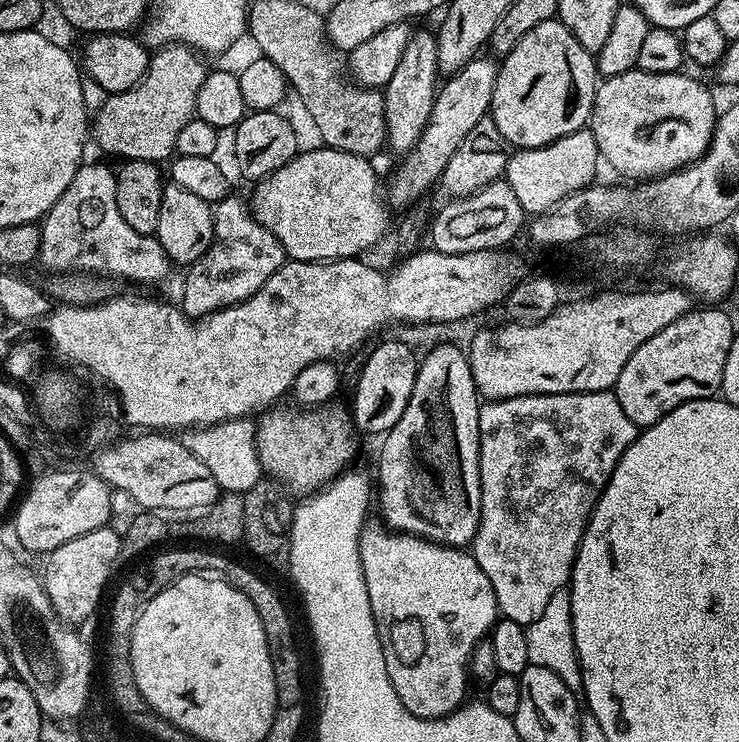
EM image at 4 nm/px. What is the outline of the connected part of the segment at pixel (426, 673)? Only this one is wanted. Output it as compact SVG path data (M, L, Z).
M365 523L360 531L360 561L362 570L366 578L366 594L370 594L370 610L374 614L376 629L382 642L382 654L386 658L386 670L390 674L390 682L406 710L423 720L437 720L443 716L448 716L456 711L461 704L465 703L470 685L470 665L474 650L491 633L492 625L498 619L498 609L494 598L494 586L490 586L490 578L486 578L486 573L482 566L478 566L476 559L472 557L471 551L464 548L451 548L445 544L435 544L432 540L425 540L423 536L409 536L407 532L394 532L383 523Z

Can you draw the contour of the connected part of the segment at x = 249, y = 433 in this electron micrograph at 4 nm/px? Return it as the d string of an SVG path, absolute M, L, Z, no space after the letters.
M250 418L227 420L208 428L191 429L181 440L199 461L209 467L220 488L230 494L243 494L258 484L264 471L257 454L257 423Z

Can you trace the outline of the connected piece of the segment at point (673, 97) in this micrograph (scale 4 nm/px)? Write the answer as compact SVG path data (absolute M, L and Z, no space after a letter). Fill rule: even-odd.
M640 68L631 72L605 76L596 85L590 127L601 161L609 164L620 176L629 176L632 182L647 182L670 172L679 172L696 163L710 146L716 129L718 107L712 101L712 92L683 71L670 74L650 74Z

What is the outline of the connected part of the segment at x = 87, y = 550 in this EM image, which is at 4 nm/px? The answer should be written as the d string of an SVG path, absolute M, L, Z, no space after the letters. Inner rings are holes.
M105 526L98 530L90 530L90 534L82 534L78 538L70 538L70 542L62 542L53 552L47 553L42 571L44 589L54 606L54 610L59 614L61 620L73 625L80 626L80 623L95 610L100 604L100 599L104 596L104 587L108 584L108 579L112 576L112 567L116 564L116 559L122 556L122 536L119 531L115 532L112 526Z

